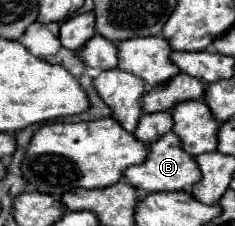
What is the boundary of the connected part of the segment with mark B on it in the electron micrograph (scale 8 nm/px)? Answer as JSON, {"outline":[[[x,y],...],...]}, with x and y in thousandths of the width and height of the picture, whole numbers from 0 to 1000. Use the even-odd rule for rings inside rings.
{"outline":[[[723,580],[698,606],[681,606],[664,633],[638,642],[638,686],[604,730],[545,739],[528,757],[528,783],[553,819],[570,819],[587,845],[613,854],[664,854],[664,845],[774,845],[809,836],[851,801],[851,748],[826,712],[826,695],[800,695],[783,659],[766,659],[766,615]]]}

